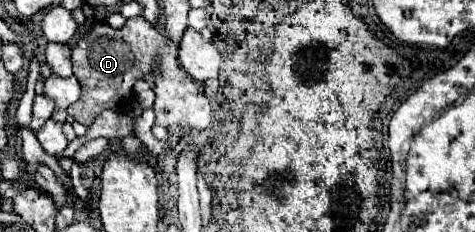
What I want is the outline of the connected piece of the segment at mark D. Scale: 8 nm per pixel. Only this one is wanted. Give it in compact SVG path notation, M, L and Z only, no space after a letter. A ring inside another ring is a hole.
M131 18L123 28L111 30L105 22L95 22L91 30L77 40L71 54L73 74L81 84L81 98L69 106L69 116L83 126L91 126L95 118L109 108L125 108L133 96L133 86L137 80L153 74L155 78L155 124L165 128L179 128L185 134L189 130L207 130L211 126L211 102L191 84L191 76L180 68L178 46L170 42L161 33L145 24L143 18ZM159 60L159 64L157 64ZM159 66L159 70L155 70Z

